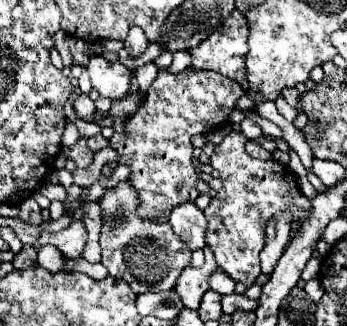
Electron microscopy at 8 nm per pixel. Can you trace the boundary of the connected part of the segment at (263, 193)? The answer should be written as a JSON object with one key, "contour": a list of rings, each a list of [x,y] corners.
{"contour":[[[231,131],[213,151],[209,165],[219,171],[223,187],[213,195],[211,203],[205,209],[209,221],[207,227],[207,245],[213,249],[219,267],[235,281],[251,287],[261,269],[259,269],[259,251],[265,243],[265,225],[277,211],[293,211],[295,231],[299,229],[299,219],[309,217],[309,199],[301,193],[295,175],[289,167],[279,165],[279,161],[253,159],[243,149],[243,133]]]}

